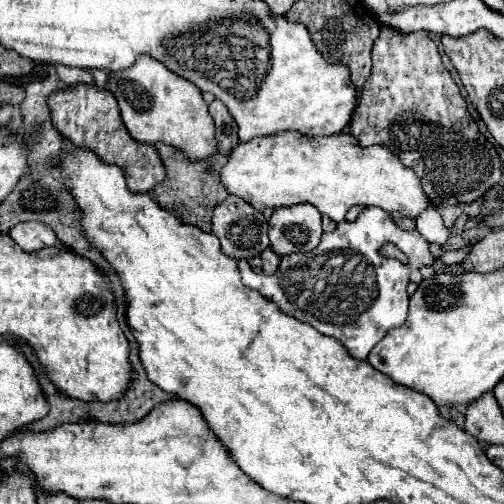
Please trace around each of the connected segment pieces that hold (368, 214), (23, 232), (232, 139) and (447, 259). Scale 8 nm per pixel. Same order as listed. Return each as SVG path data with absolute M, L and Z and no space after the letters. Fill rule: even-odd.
M367 207L357 221L343 221L337 225L335 231L323 233L321 243L309 253L293 253L283 257L283 277L281 277L281 287L279 287L279 273L275 275L257 275L247 261L237 261L239 265L239 275L245 287L259 291L265 299L273 301L285 315L295 317L303 323L309 323L315 327L319 333L327 337L335 337L341 341L341 345L357 359L367 359L369 351L387 335L391 327L399 327L407 319L407 305L409 305L409 295L407 295L407 283L409 283L409 271L415 267L415 263L421 265L431 265L435 257L429 253L429 243L417 233L417 231L401 231L395 221L379 207ZM393 243L403 255L409 259L409 263L401 263L399 259L391 259L381 255L381 247Z
M19 223L9 231L9 235L23 251L39 251L57 245L57 235L53 229L41 223Z
M213 101L209 105L209 113L215 121L215 129L217 129L217 141L219 141L219 151L223 155L229 155L237 145L239 145L239 137L237 137L237 123L233 121L233 117L227 113L227 107L221 101Z
M461 247L459 251L445 251L445 253L439 257L439 261L443 261L445 265L453 265L453 263L459 263L467 253L469 253L469 247Z

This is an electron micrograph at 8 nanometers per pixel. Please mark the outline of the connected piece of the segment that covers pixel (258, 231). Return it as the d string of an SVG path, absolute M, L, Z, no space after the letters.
M229 195L223 203L213 209L211 233L221 241L221 251L233 259L251 259L269 247L267 239L267 219L261 211L253 209L247 201Z

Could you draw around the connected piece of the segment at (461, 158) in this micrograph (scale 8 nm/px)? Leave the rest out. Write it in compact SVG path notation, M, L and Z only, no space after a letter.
M383 25L371 53L373 69L351 119L351 135L359 145L391 147L401 163L419 175L423 191L437 207L471 203L493 189L501 181L501 159L479 133L429 33L401 33Z

